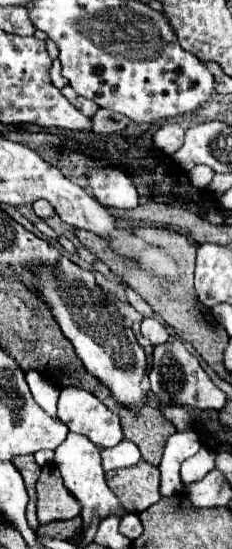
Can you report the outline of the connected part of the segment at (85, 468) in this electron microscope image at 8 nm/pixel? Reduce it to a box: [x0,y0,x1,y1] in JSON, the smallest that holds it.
[54,433,128,527]

